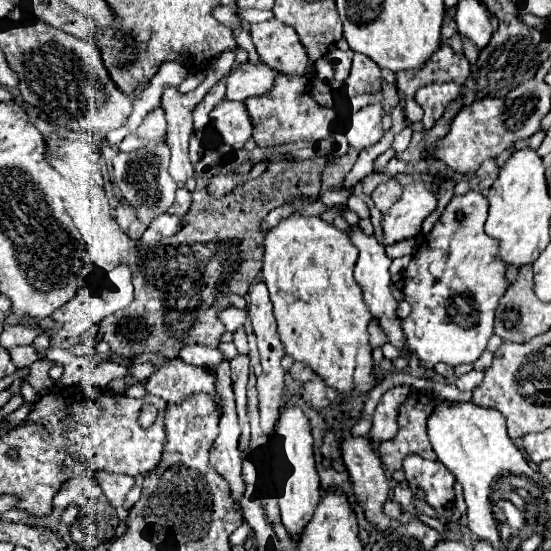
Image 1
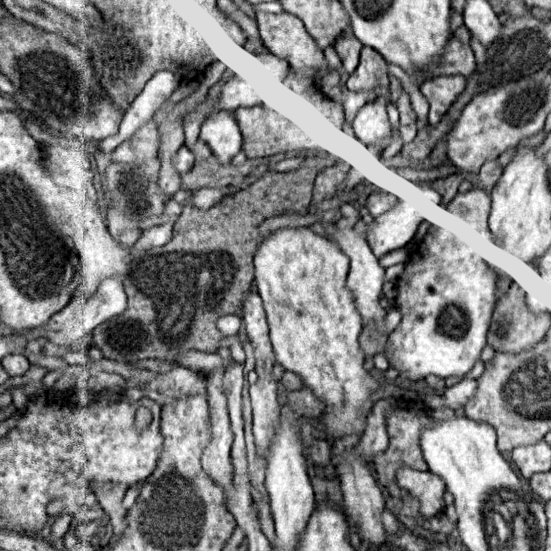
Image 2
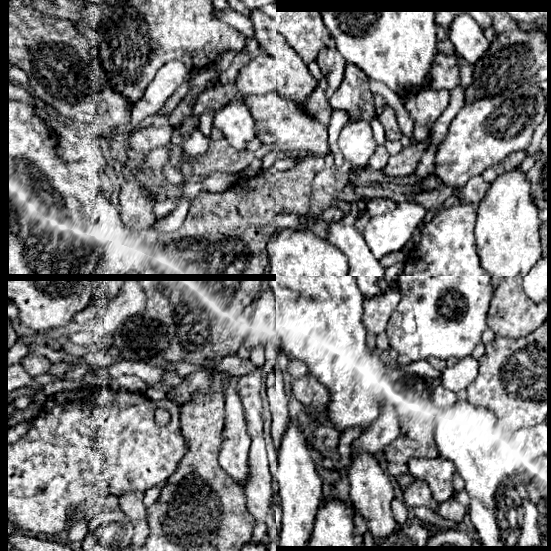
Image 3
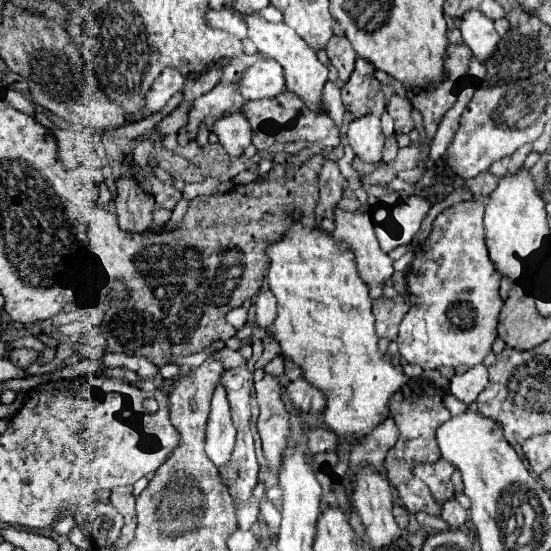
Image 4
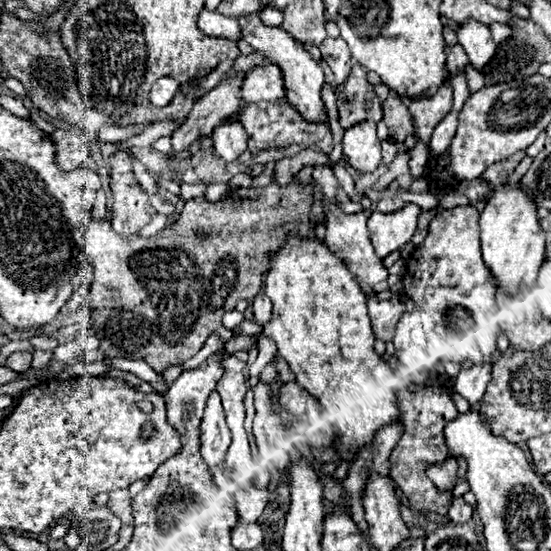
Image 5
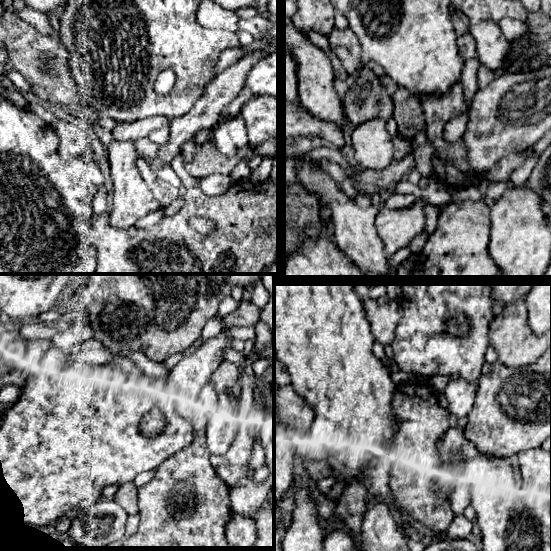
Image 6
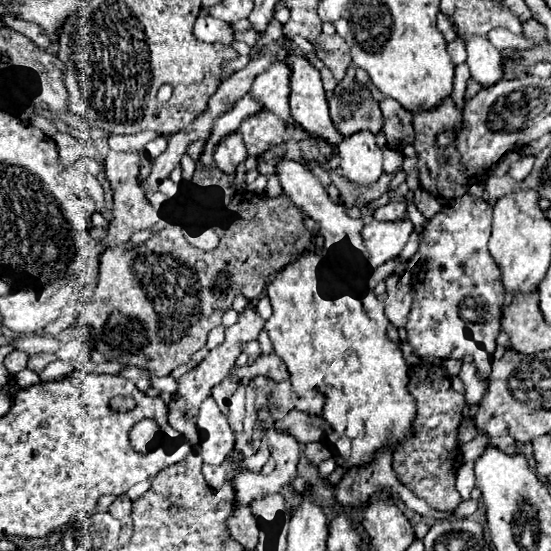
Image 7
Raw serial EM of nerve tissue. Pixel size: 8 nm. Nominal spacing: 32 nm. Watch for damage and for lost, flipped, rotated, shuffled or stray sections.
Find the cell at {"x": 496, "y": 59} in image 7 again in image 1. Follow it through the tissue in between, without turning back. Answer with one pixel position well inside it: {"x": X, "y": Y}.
{"x": 472, "y": 19}

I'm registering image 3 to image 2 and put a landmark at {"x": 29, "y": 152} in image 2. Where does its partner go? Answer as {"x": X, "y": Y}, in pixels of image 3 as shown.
{"x": 40, "y": 140}

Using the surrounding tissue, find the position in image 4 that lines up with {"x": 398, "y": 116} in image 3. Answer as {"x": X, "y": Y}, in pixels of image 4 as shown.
{"x": 407, "y": 108}

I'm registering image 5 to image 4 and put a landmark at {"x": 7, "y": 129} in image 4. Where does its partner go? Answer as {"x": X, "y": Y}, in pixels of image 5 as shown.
{"x": 2, "y": 132}

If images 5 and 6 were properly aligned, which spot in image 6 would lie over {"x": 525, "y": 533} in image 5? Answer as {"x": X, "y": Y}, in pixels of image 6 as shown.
{"x": 523, "y": 548}

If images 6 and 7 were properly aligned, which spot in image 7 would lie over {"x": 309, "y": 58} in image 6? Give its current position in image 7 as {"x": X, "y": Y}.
{"x": 298, "y": 68}

